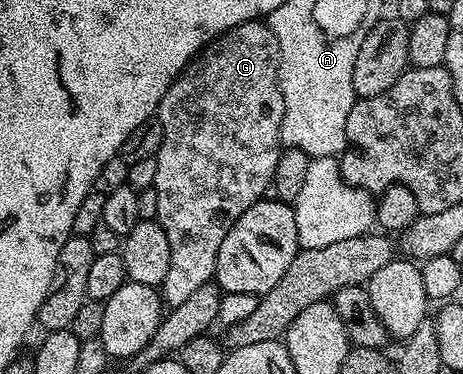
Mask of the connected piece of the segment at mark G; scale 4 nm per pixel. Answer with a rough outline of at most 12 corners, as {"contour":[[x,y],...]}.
{"contour":[[262,19],[211,41],[157,113],[171,308],[268,195],[285,102]]}

